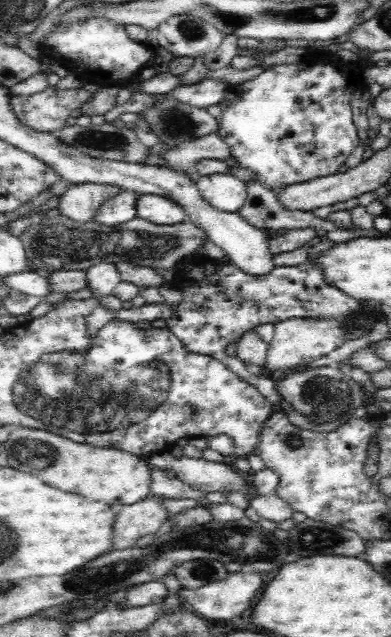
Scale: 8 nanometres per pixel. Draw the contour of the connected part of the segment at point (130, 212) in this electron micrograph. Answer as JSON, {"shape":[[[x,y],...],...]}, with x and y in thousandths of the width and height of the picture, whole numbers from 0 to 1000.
{"shape":[[[317,300],[279,311],[248,333],[243,349],[289,356],[340,345],[350,341],[350,311],[350,305],[343,308]]]}

